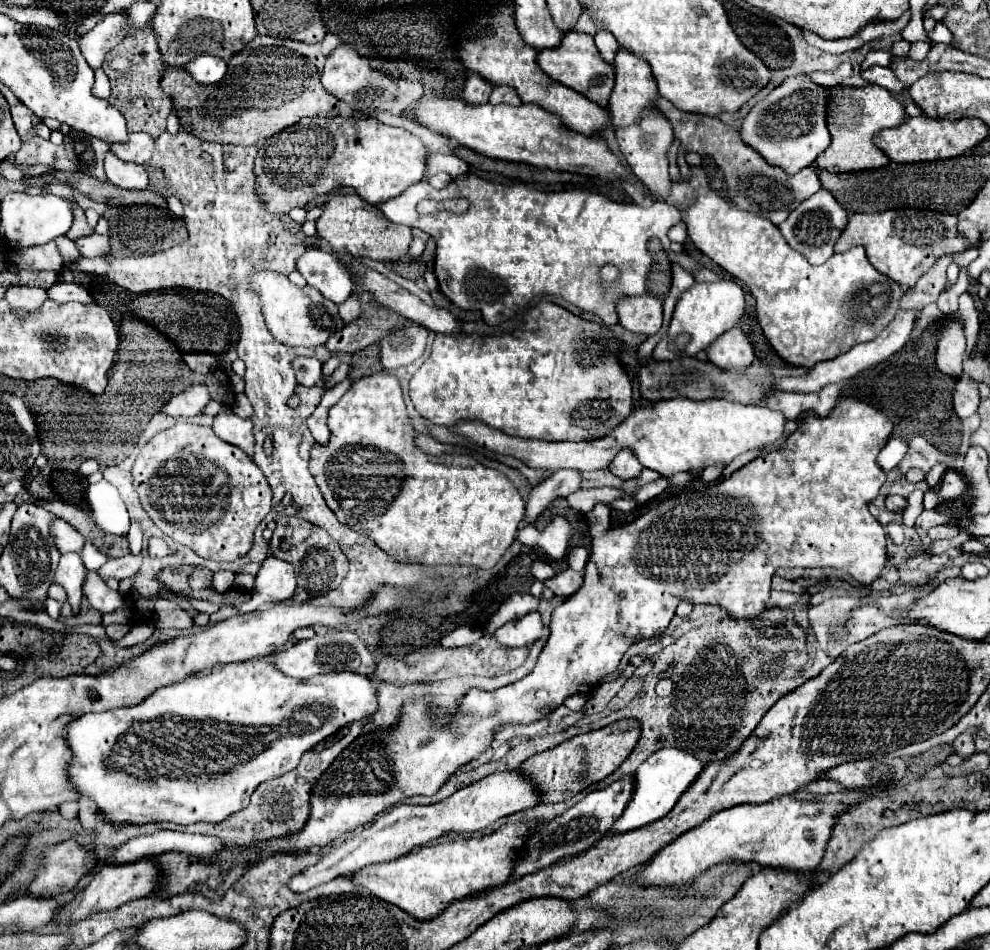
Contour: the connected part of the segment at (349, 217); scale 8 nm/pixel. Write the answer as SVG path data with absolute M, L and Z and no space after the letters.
M336 195L336 197L332 197L324 205L324 213L316 221L316 229L318 229L318 235L322 239L326 239L336 253L340 253L340 255L348 253L348 257L370 257L370 259L376 259L376 261L398 261L400 257L404 257L408 253L410 243L414 239L410 227L396 225L396 223L388 221L386 217L382 217L382 211L376 205L366 203L358 195Z

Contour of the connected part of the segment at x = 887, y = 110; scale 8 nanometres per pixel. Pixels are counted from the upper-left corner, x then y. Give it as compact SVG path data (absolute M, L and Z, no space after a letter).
M836 85L830 87L830 105L828 105L828 129L832 135L830 147L818 155L816 165L828 169L830 173L844 171L862 171L862 169L878 169L890 163L886 153L876 147L874 135L888 127L898 127L908 119L904 103L894 97L888 89L880 85L864 85L864 87L846 87Z

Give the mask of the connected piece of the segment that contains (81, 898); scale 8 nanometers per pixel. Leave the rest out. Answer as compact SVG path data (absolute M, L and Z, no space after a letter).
M142 859L138 863L128 863L128 865L98 865L92 881L86 889L78 891L74 895L72 901L68 901L66 905L62 905L56 915L54 915L54 923L56 925L70 925L76 921L82 921L94 913L102 913L102 911L112 911L118 909L120 905L146 897L150 895L156 887L158 887L158 869L154 869L154 859Z

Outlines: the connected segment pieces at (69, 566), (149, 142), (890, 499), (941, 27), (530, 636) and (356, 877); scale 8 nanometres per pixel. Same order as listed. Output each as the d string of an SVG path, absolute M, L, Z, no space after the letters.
M78 553L62 555L56 575L54 575L54 581L66 591L67 602L72 605L75 615L80 613L84 579L86 579L86 567L84 567L80 555Z
M130 133L128 145L112 145L110 149L128 163L146 163L154 153L154 139L148 133Z
M888 495L888 497L886 497L886 509L888 509L888 511L892 511L892 513L902 513L906 507L908 507L906 497L902 497L902 495Z
M938 22L933 31L928 32L928 37L936 43L954 43L954 35L950 35L950 29L948 29L944 24Z
M532 611L520 619L506 623L504 627L492 633L484 631L484 635L496 637L496 641L500 641L506 647L528 647L534 641L540 641L544 637L544 623L540 619L540 613Z
M502 825L496 833L486 837L458 839L432 847L414 849L400 859L388 863L374 863L350 875L355 886L367 889L382 901L394 903L416 919L432 919L454 899L472 897L484 889L498 887L508 881L514 865L518 845L534 825Z

